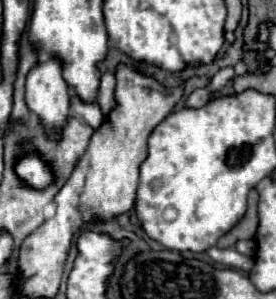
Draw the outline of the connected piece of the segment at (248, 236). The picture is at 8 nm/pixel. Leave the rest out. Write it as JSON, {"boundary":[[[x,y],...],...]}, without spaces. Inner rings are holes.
{"boundary":[[[251,190],[249,192],[249,208],[247,208],[245,218],[229,234],[225,234],[225,238],[221,238],[221,242],[217,242],[217,248],[233,248],[235,242],[239,242],[239,240],[253,240],[255,238],[257,228],[259,228],[257,200],[259,200],[257,190]]]}

